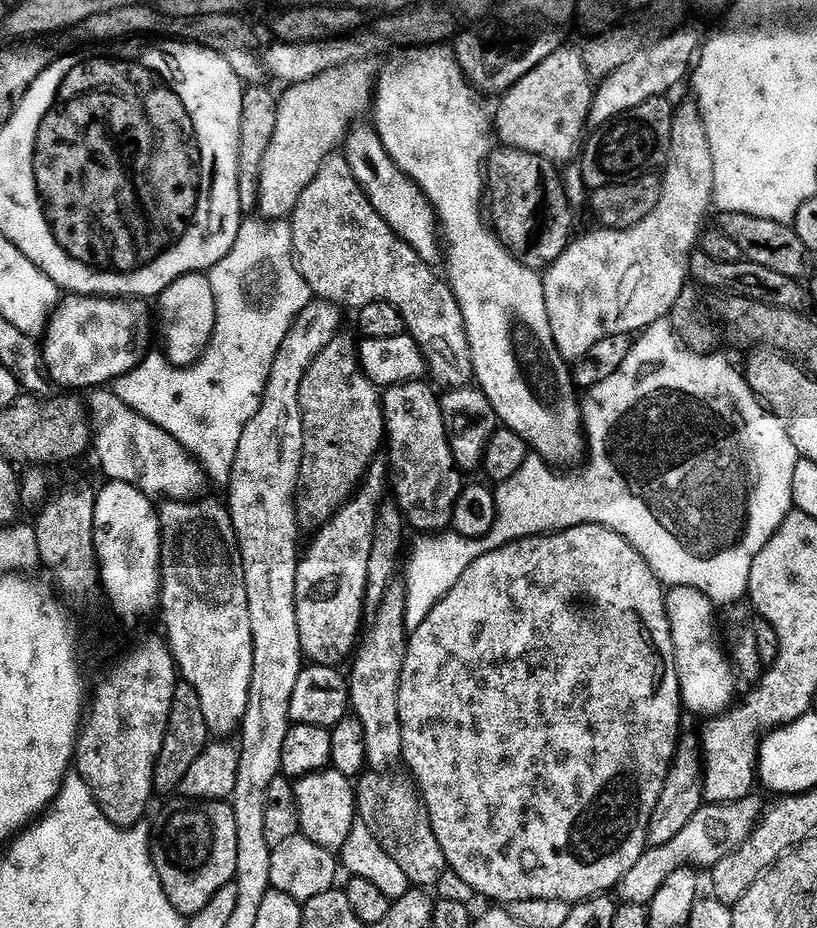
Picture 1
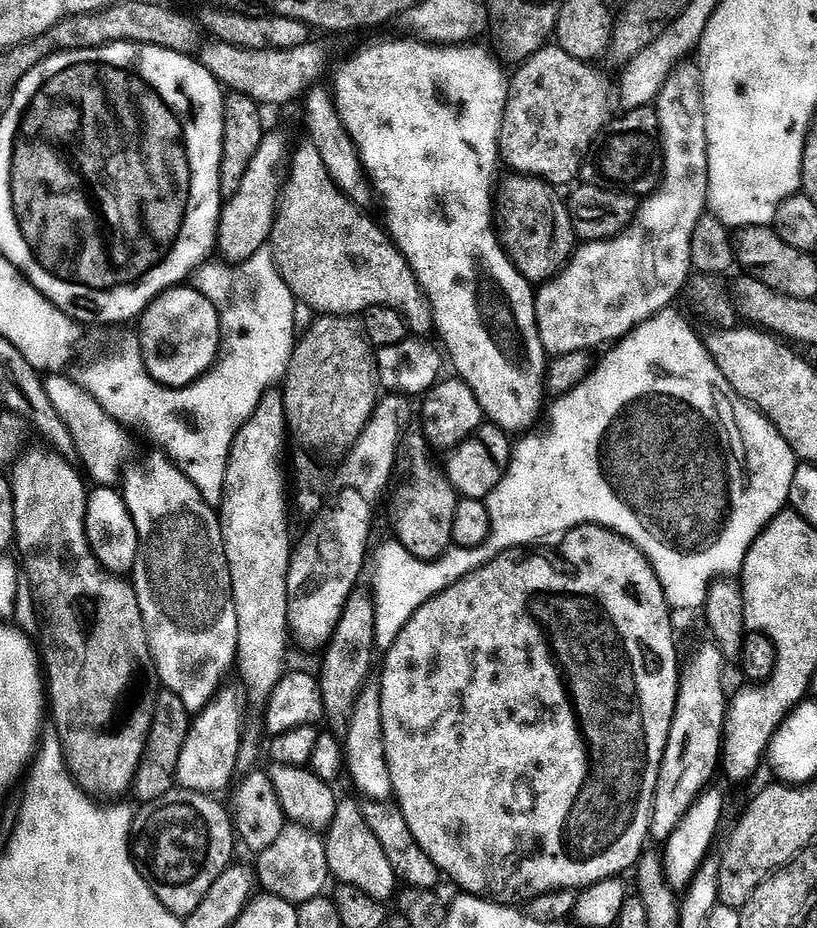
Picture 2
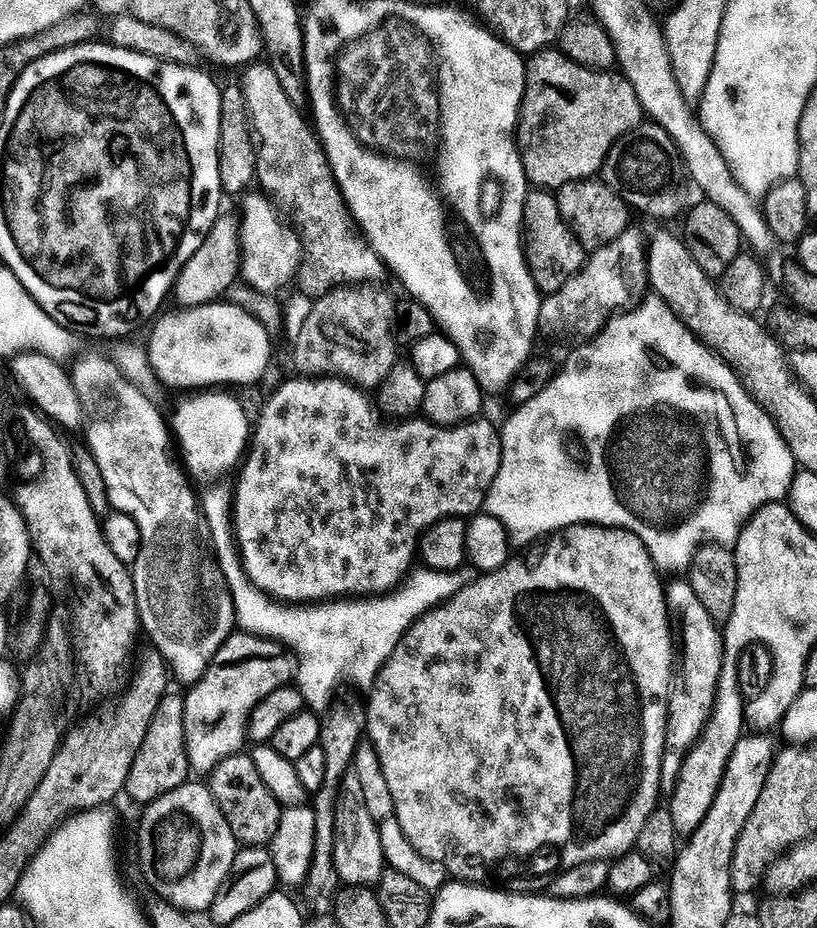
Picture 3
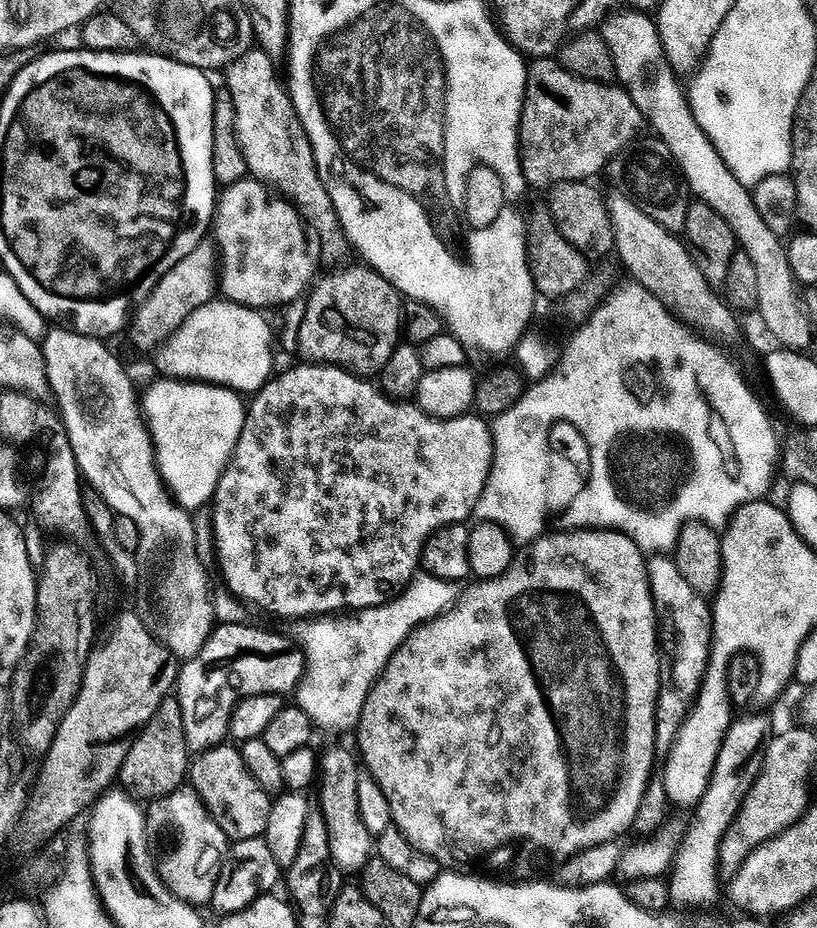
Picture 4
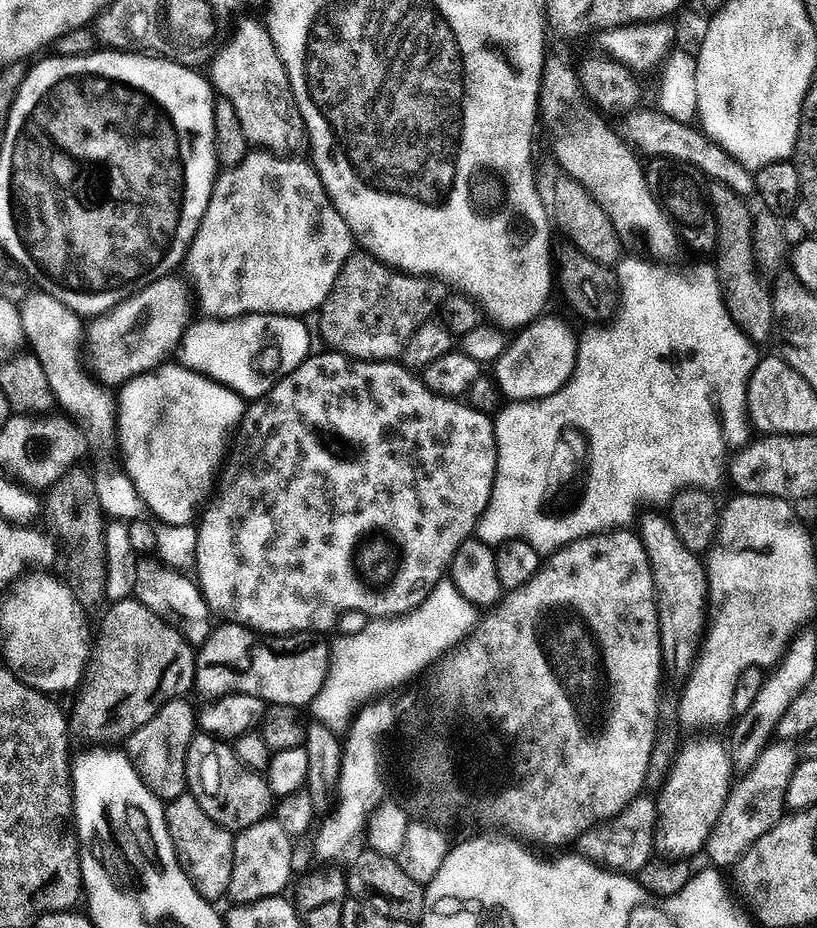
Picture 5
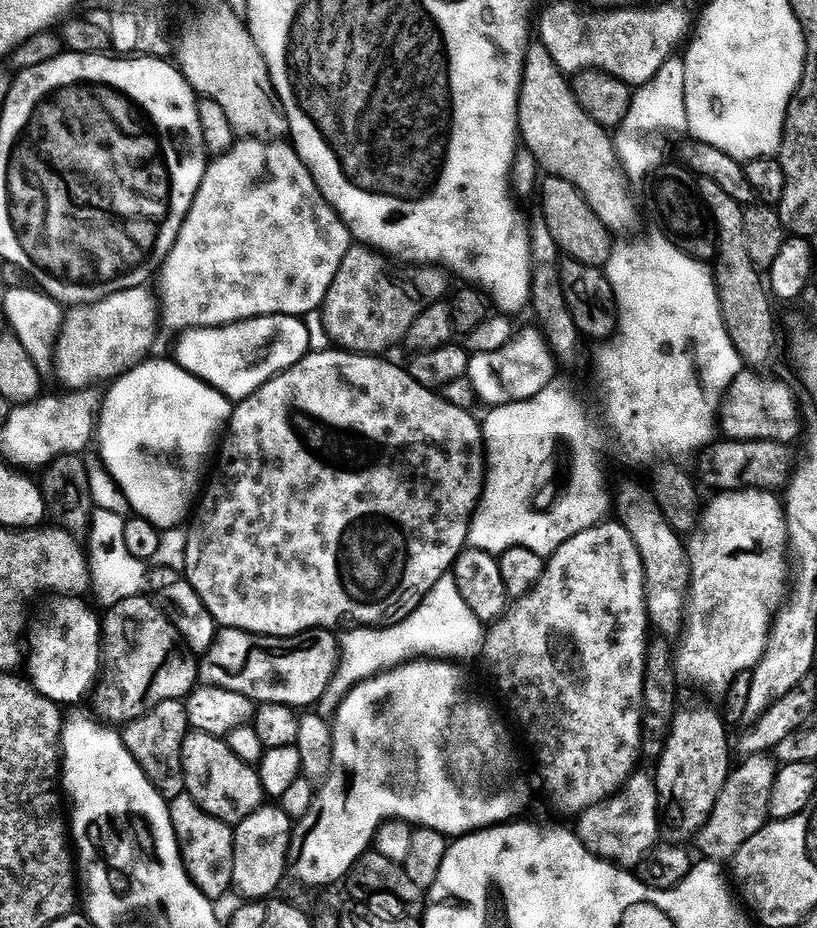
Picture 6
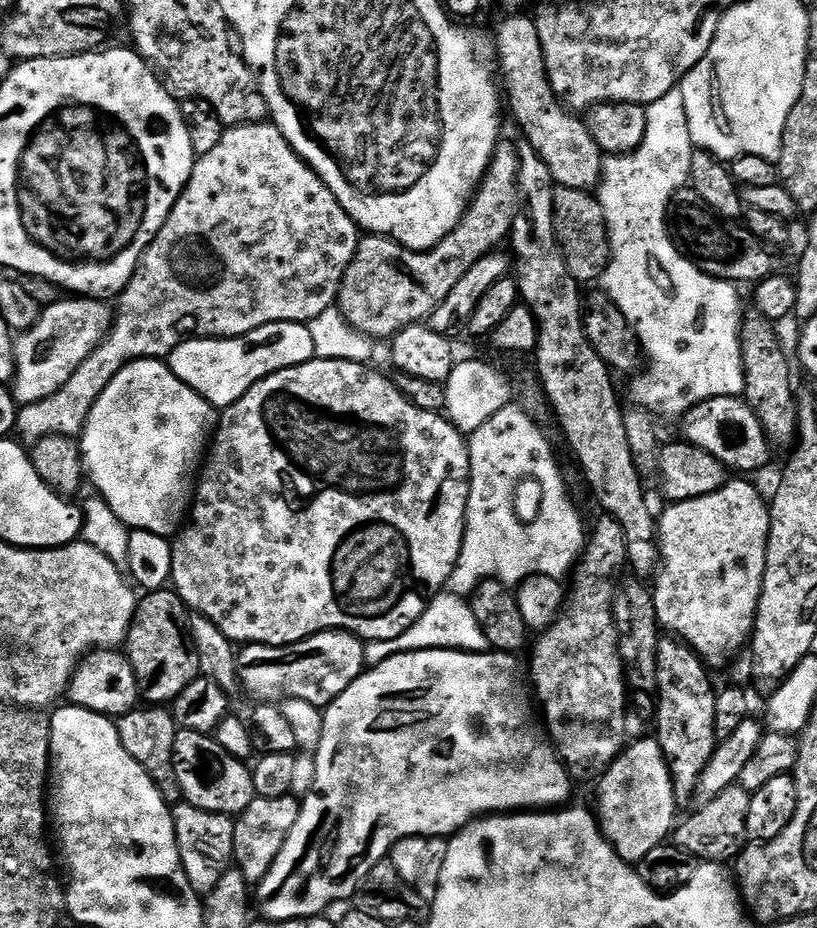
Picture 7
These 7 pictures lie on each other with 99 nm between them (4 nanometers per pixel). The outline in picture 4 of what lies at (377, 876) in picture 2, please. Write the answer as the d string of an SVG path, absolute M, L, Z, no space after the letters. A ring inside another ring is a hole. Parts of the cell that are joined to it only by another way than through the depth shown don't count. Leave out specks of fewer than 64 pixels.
M332 748L328 753L323 753L319 761L320 808L318 804L318 812L324 817L326 828L329 830L330 848L335 866L337 864L344 872L359 874L364 871L368 861L373 859L374 837L366 828L366 822L360 813L362 768L357 757L353 756L344 748Z

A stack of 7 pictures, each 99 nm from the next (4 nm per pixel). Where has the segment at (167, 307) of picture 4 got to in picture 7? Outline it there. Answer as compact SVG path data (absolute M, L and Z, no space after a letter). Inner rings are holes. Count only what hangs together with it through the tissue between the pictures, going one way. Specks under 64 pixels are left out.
M61 298L47 305L40 317L15 337L15 376L10 381L10 391L17 405L33 404L66 386L70 374L100 345L114 319L109 305L107 308L100 301L103 299L68 299L72 300Z

